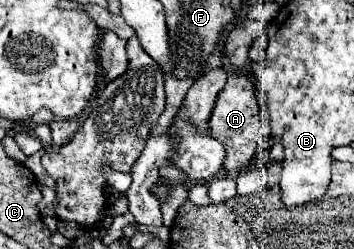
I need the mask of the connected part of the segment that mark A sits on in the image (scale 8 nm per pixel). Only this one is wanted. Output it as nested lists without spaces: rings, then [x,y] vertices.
[[[229,77],[225,89],[217,95],[215,107],[209,117],[211,137],[215,137],[225,147],[225,159],[223,159],[225,169],[239,169],[251,161],[251,157],[261,147],[257,143],[259,127],[261,127],[261,119],[259,119],[259,105],[257,105],[253,83],[247,77]]]

